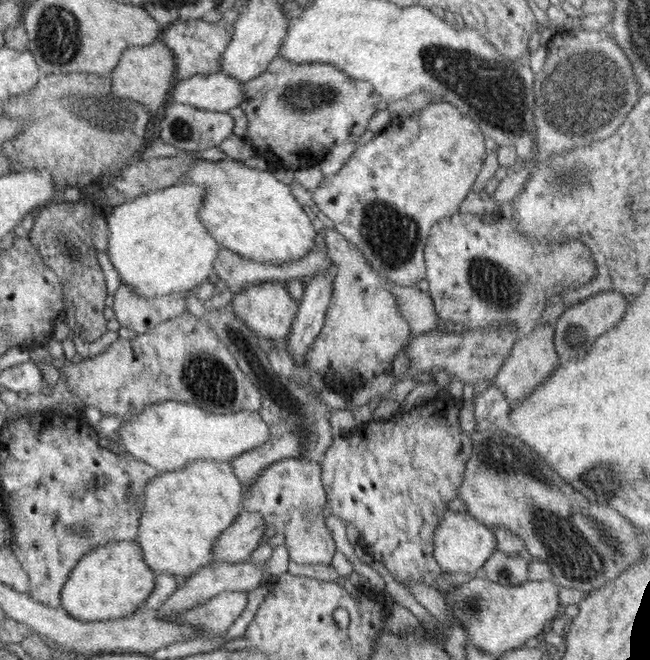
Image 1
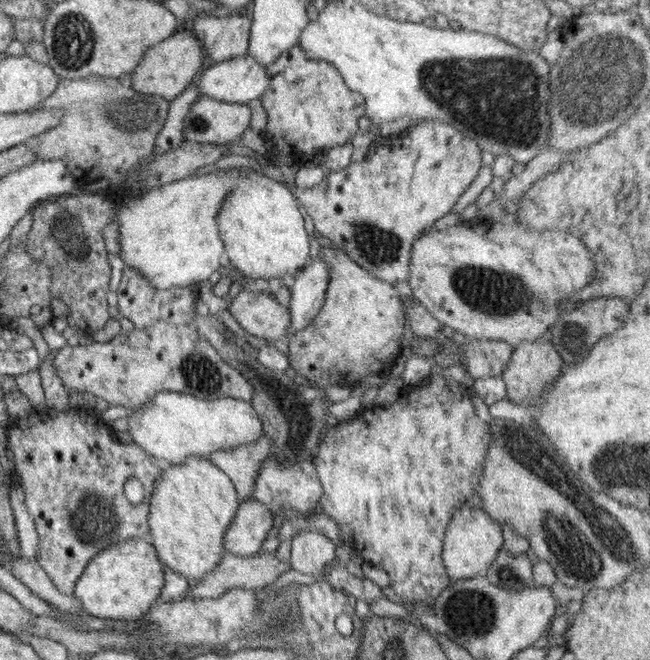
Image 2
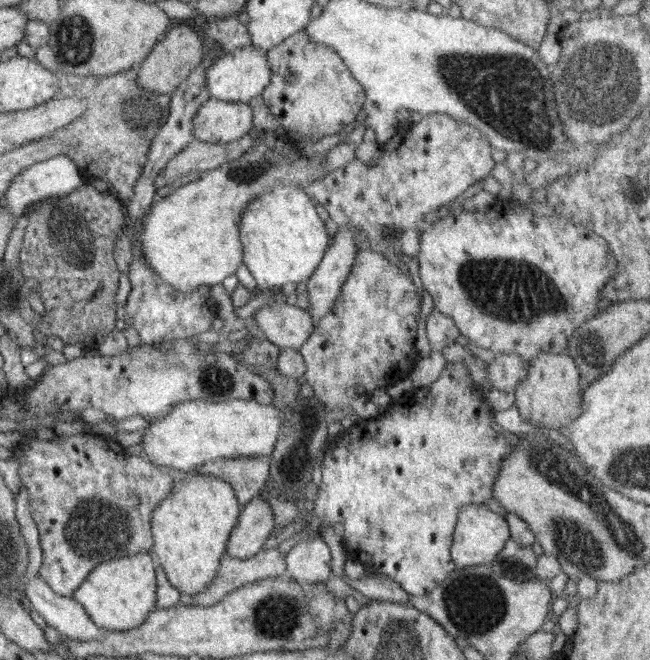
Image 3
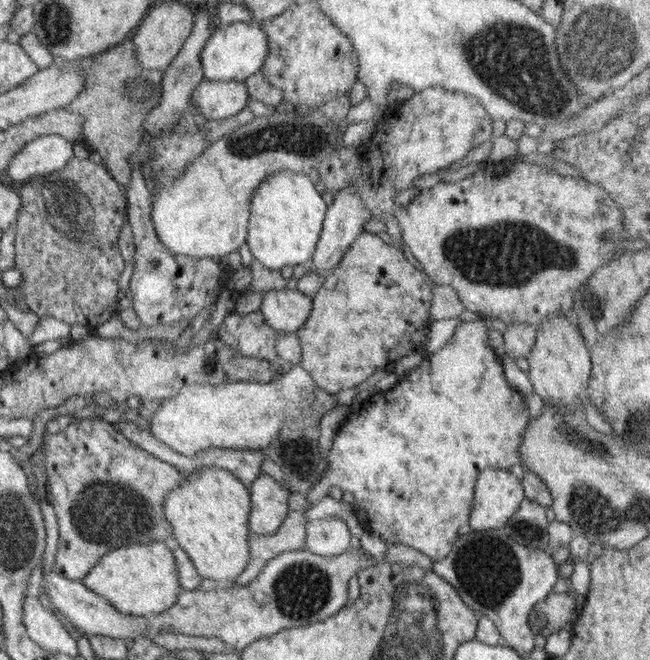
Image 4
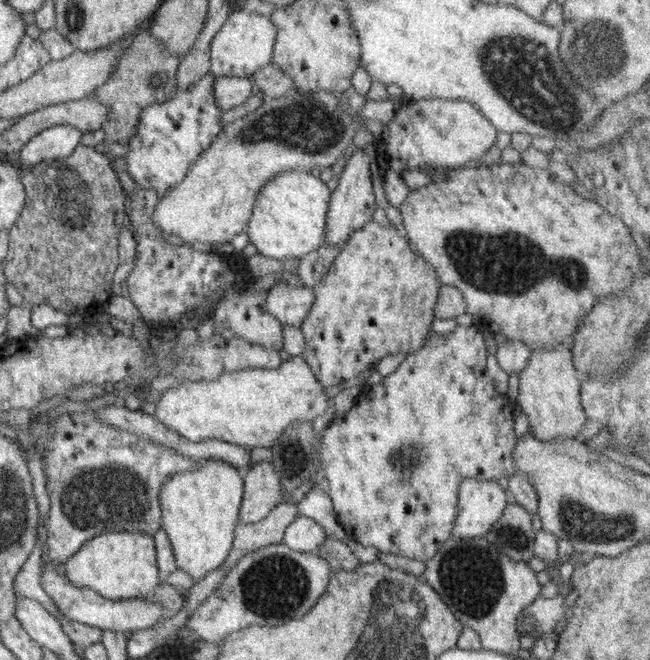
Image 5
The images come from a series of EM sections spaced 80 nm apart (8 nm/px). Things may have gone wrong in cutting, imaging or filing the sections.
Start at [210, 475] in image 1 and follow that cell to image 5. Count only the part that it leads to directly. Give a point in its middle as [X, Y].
[200, 507]

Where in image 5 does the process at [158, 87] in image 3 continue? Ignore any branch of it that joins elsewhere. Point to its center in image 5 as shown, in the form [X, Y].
[180, 18]

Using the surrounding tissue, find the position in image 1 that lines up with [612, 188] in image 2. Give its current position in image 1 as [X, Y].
[614, 191]

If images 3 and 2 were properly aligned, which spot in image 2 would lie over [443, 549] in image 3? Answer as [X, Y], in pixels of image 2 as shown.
[440, 556]

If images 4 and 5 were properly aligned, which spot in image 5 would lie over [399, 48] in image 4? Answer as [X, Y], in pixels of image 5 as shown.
[398, 50]

